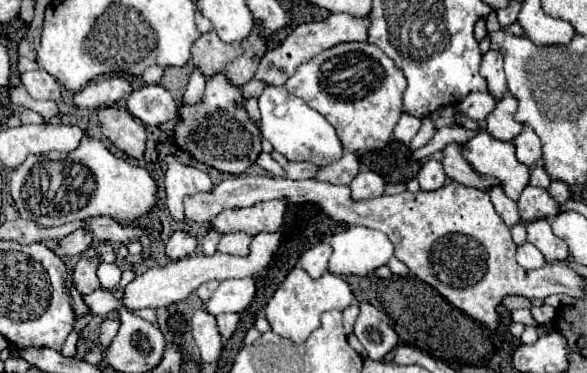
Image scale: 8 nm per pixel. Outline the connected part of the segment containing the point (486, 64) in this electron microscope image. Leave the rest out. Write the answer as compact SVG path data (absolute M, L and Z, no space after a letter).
M487 51L481 61L481 75L489 83L489 91L501 99L507 91L507 81L505 81L505 71L503 71L503 55L499 51Z

